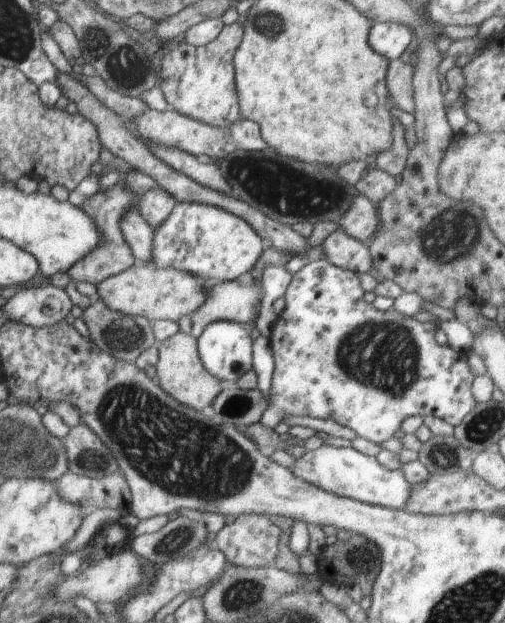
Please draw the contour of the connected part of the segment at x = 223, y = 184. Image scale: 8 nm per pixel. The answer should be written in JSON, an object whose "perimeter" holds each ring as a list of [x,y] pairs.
{"perimeter":[[[144,140],[141,141],[143,141],[161,161],[164,161],[175,171],[189,176],[199,185],[228,196],[233,195],[231,186],[225,181],[222,171],[217,167],[214,160],[200,158],[197,155],[192,156],[187,152],[174,150],[173,148],[159,148]]]}

